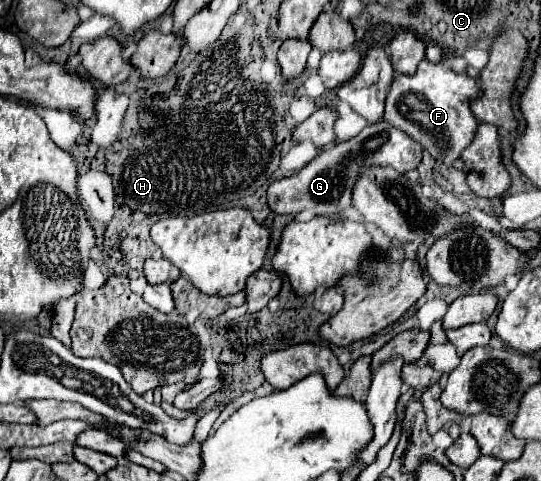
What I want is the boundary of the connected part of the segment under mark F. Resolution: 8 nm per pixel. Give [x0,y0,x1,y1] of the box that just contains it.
[383,59,479,167]

